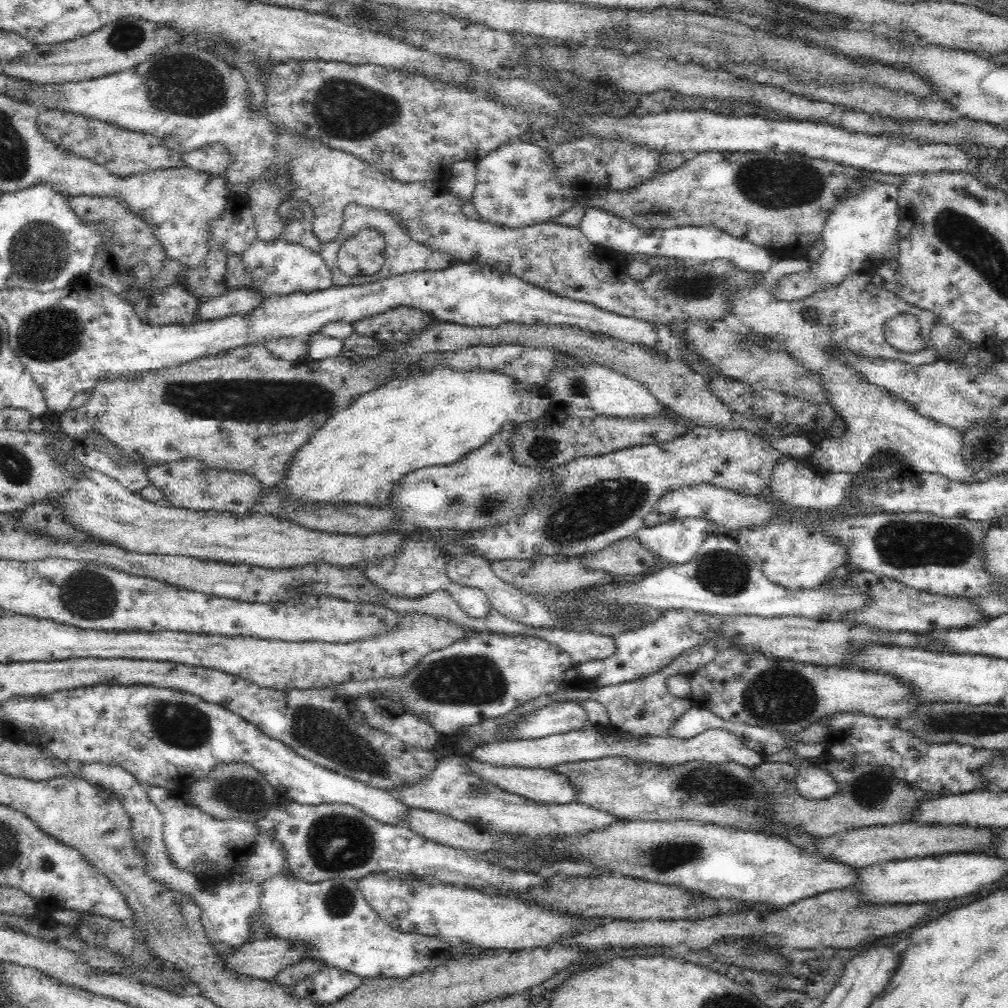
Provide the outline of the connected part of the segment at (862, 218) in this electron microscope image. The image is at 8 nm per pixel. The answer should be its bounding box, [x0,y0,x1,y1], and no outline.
[772,180,900,299]

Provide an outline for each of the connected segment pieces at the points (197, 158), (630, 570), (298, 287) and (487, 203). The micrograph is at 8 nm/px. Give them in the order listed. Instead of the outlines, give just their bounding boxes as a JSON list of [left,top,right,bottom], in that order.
[[182,144,230,176],[586,537,658,577],[236,236,334,297],[469,139,577,228]]

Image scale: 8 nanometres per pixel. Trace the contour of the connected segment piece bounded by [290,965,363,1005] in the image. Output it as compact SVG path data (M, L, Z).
M327 965L313 980L294 984L290 986L290 991L298 993L300 997L310 997L318 1003L330 1005L362 986L362 983L360 976Z

